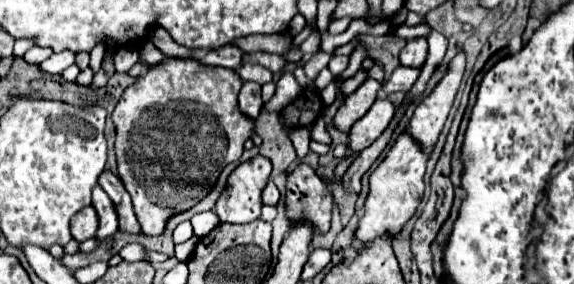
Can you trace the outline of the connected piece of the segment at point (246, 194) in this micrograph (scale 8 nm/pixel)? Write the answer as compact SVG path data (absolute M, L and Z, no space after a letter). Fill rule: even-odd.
M255 156L239 164L227 180L227 188L215 204L219 222L247 224L261 216L261 190L271 174L271 162L265 156Z

